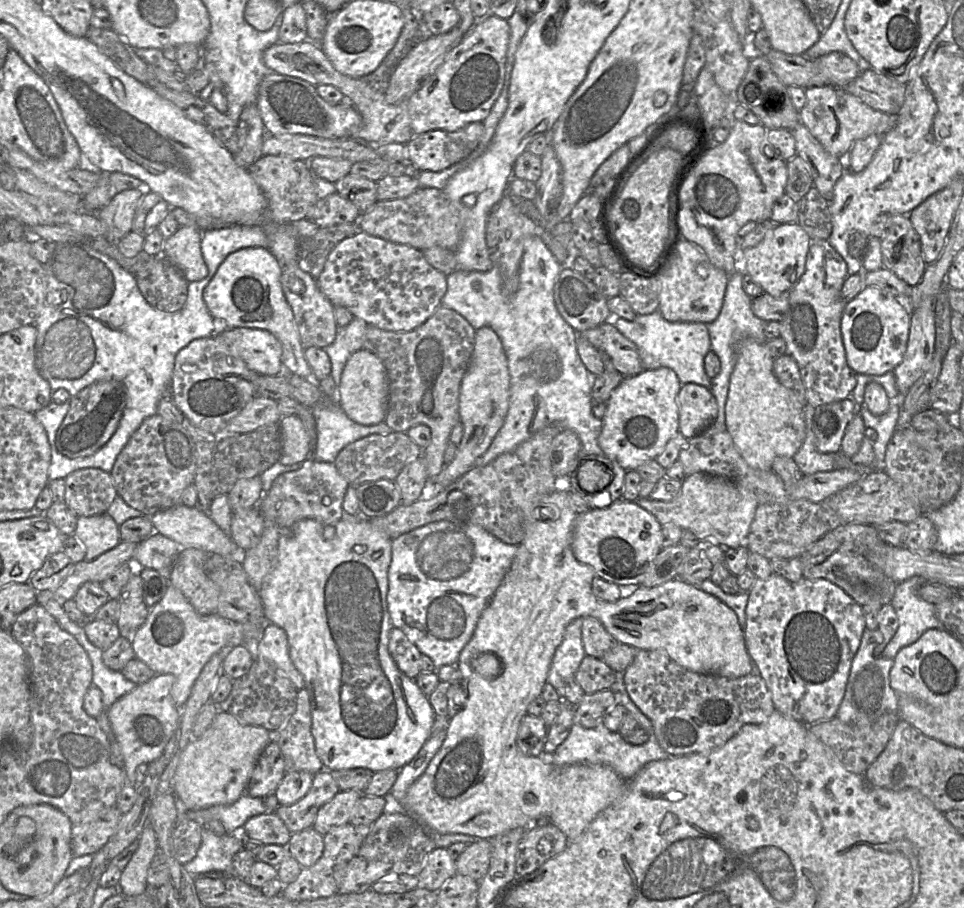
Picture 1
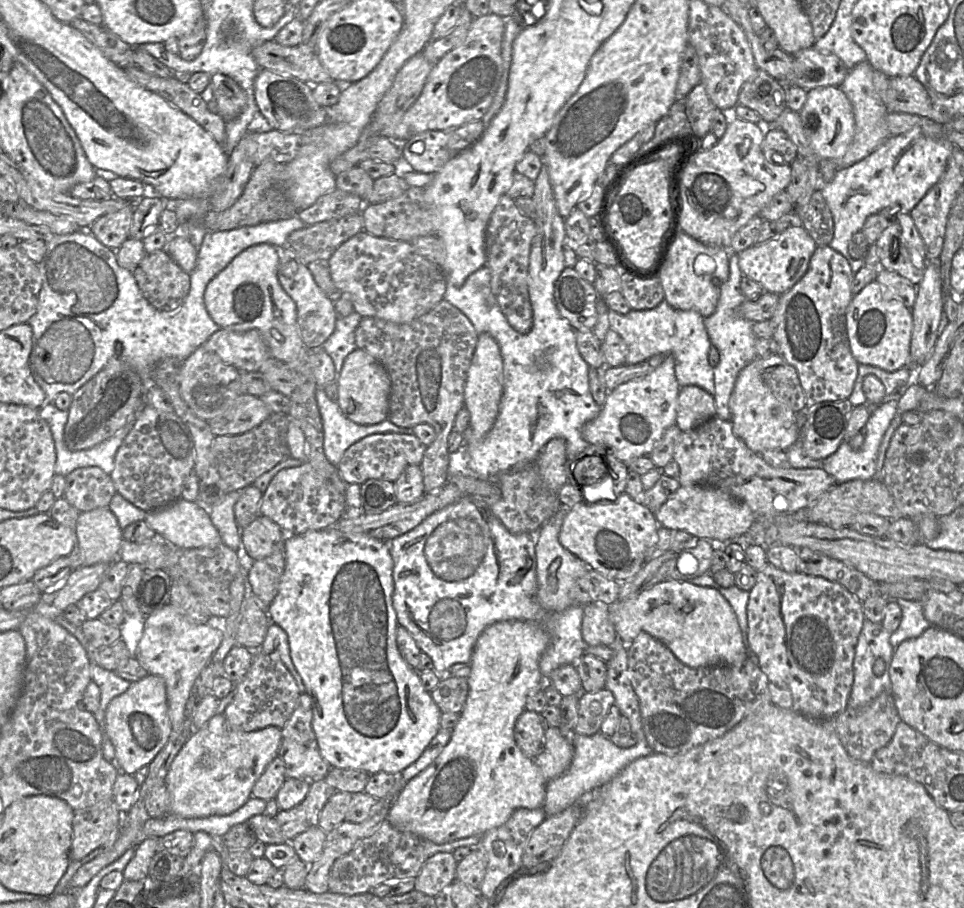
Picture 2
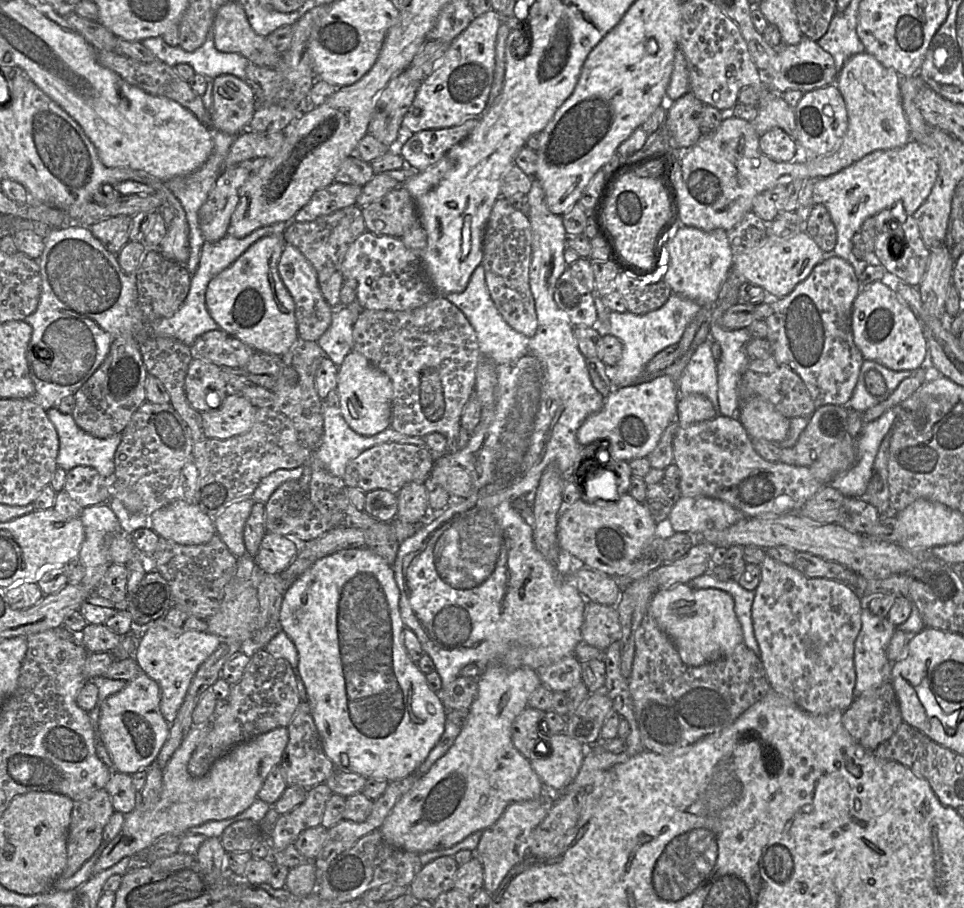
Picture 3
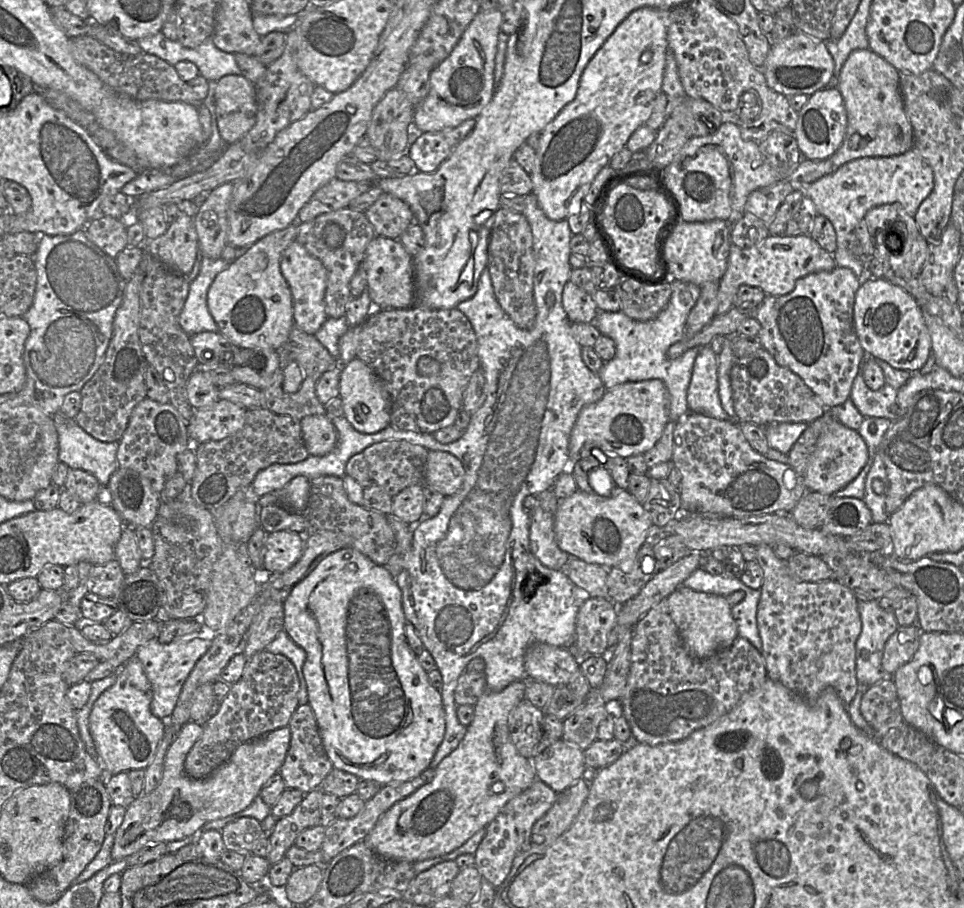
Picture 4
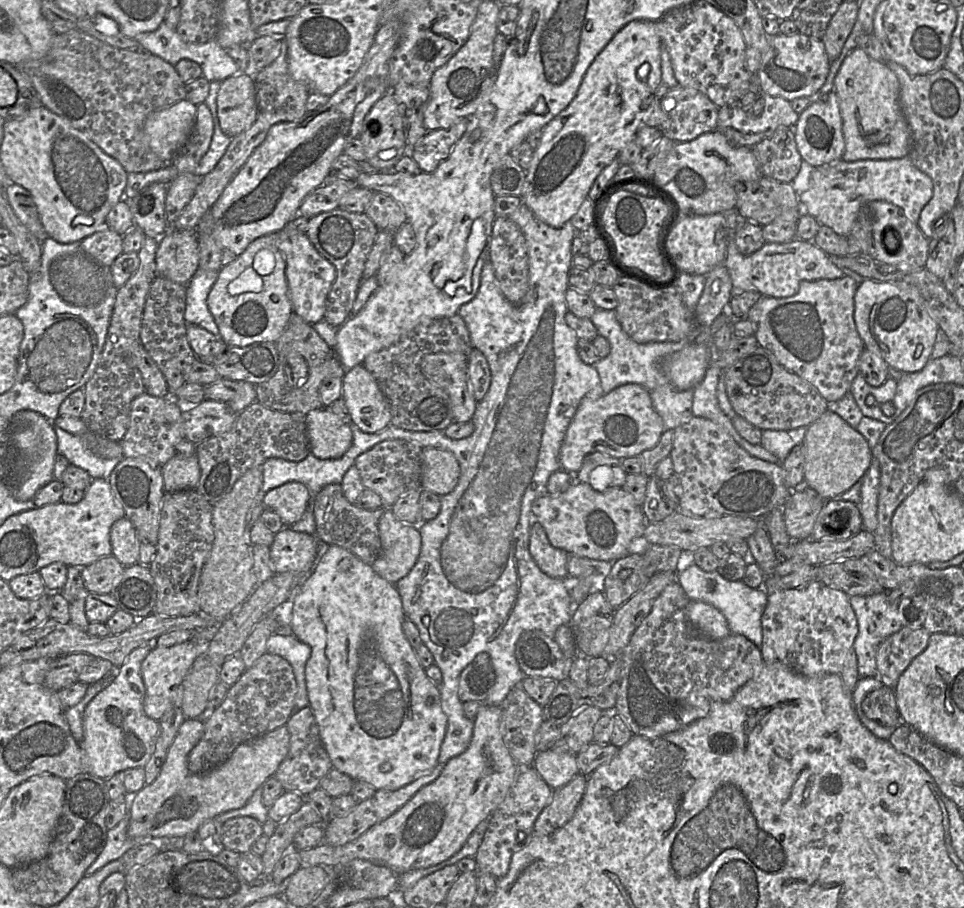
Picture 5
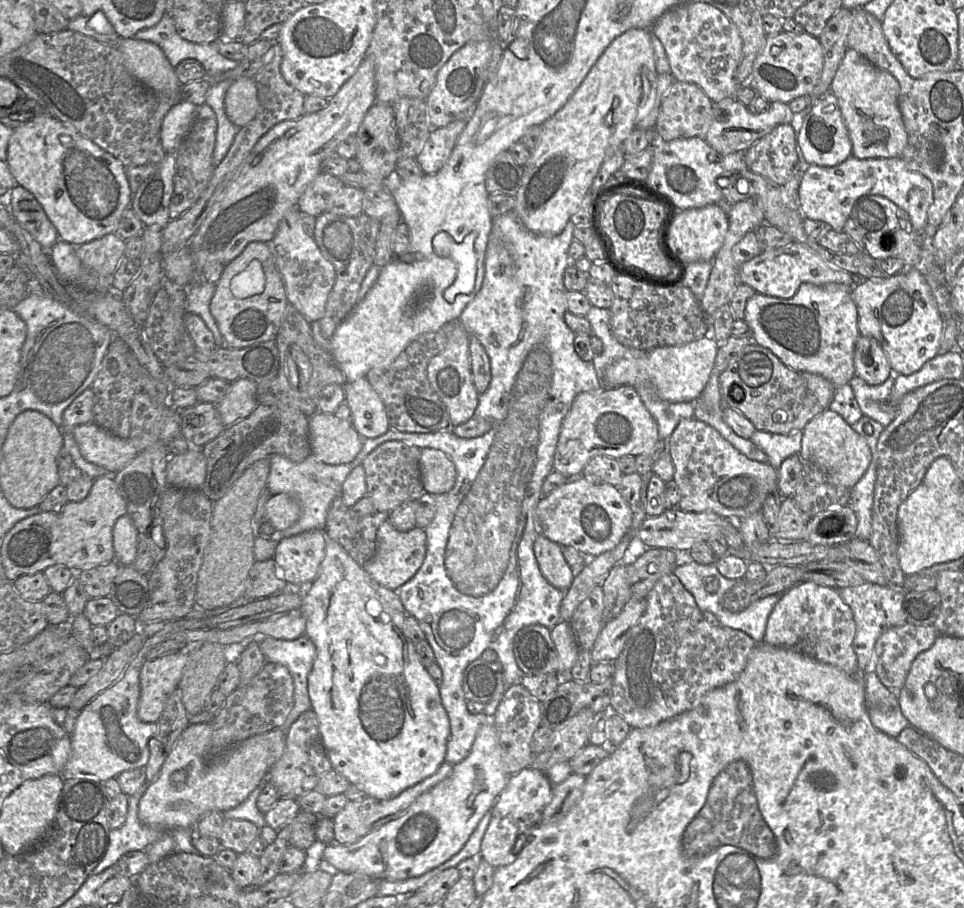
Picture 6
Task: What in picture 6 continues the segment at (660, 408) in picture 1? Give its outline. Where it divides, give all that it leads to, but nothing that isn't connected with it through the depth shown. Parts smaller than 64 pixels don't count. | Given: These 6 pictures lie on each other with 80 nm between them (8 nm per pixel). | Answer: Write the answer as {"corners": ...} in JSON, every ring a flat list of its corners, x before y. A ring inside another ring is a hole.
{"corners":[[629,385,579,393,564,418,554,454,553,470,573,479,582,474,588,461,597,455,619,459,625,455,652,454,660,443,658,425,645,407,638,392]]}

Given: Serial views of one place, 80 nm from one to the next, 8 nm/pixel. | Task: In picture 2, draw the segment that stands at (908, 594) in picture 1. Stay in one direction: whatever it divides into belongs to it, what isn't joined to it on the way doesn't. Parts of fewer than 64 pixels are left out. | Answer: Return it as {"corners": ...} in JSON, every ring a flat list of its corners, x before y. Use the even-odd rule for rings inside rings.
{"corners":[[895,599,902,610,902,618,898,628,891,634,890,643,896,648,903,641,917,638,931,626,923,614,921,601]]}

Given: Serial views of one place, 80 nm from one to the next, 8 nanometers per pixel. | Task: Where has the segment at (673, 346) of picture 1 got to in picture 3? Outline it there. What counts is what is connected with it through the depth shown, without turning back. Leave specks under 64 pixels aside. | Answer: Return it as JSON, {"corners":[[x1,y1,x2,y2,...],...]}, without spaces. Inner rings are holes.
{"corners":[[672,293,662,307,646,314,633,314,629,311,609,313,608,333,623,343,622,357,614,366,606,365,606,375,613,388,620,388,648,379,645,375,647,363,660,351,679,344,687,325,696,317,701,306,691,299],[708,339,699,346,694,346,692,342,686,353,678,358,672,365,657,373,657,375,661,374,669,375,677,382,680,396,693,393,706,396,719,414,717,361,712,355,711,339]]}

